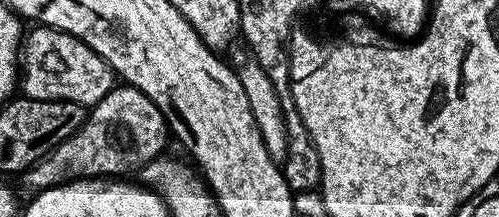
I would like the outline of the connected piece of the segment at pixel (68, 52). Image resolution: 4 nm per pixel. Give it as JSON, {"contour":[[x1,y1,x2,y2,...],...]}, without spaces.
{"contour":[[44,26,34,27,34,32,24,37,23,51,19,56,19,88,26,100,62,100,75,102,82,106,99,103,115,86,113,68,91,46,87,46,79,38,61,32,57,28]]}

